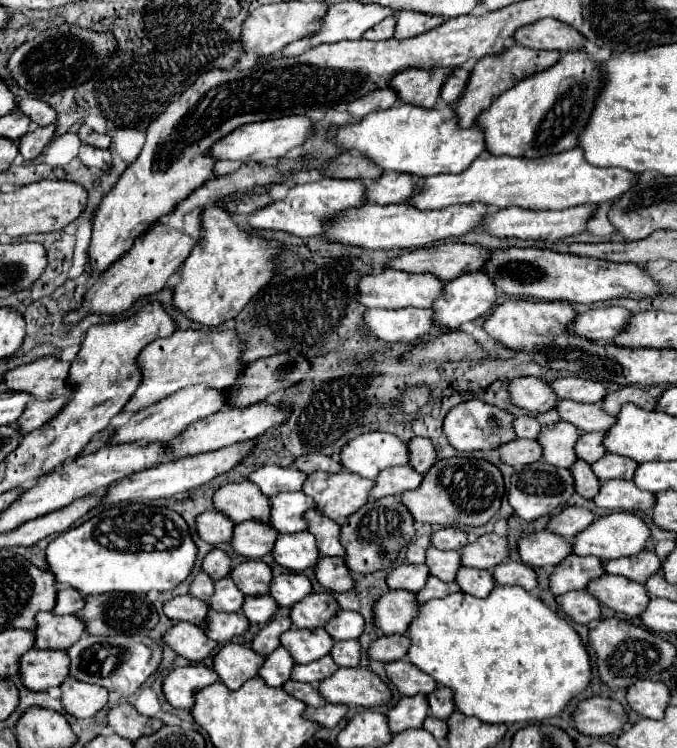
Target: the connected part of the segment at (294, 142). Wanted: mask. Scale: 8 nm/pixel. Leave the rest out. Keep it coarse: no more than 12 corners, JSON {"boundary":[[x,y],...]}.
{"boundary":[[301,115],[247,123],[207,151],[215,161],[267,165],[311,133]]}

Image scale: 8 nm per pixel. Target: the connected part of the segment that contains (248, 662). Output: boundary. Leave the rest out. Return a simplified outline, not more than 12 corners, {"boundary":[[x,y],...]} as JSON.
{"boundary":[[239,643],[215,655],[213,669],[229,689],[257,677],[265,657]]}

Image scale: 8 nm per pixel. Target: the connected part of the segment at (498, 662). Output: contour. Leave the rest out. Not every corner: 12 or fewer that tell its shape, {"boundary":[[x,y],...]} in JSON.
{"boundary":[[497,585],[421,605],[409,661],[485,723],[591,683],[579,633]]}

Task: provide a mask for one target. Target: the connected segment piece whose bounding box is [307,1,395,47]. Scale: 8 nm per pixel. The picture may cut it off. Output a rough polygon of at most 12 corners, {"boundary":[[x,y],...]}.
{"boundary":[[357,1],[329,5],[309,47],[359,39],[389,13]]}

